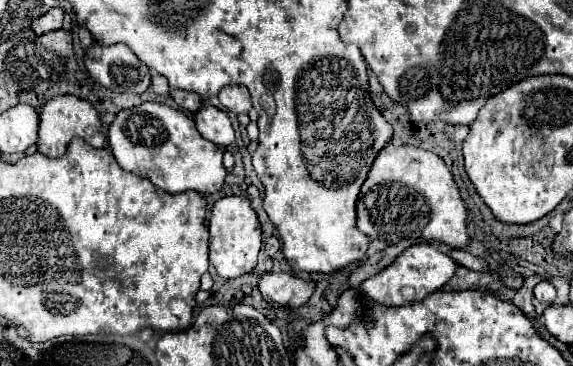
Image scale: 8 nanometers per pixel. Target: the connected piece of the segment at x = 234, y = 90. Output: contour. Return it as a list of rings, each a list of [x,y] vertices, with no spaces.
[[[230,85],[230,87],[224,87],[220,93],[218,93],[218,99],[220,103],[228,109],[228,111],[234,111],[234,113],[248,113],[252,109],[252,101],[250,101],[250,93],[244,85]]]

